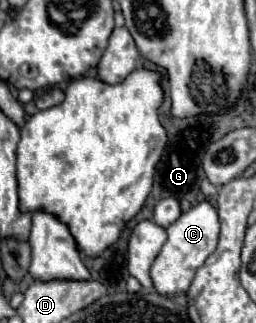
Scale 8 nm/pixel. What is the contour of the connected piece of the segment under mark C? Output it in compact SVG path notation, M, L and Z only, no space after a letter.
M205 199L193 205L187 213L183 213L171 227L167 227L167 241L151 265L151 279L155 291L161 295L185 293L191 285L195 271L205 263L205 259L215 251L219 241L219 215L217 209Z

